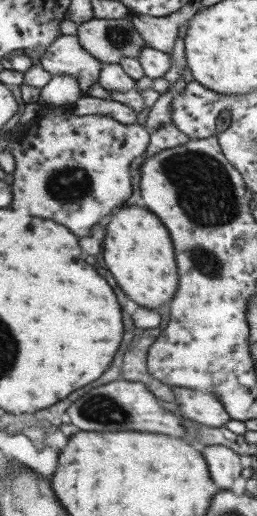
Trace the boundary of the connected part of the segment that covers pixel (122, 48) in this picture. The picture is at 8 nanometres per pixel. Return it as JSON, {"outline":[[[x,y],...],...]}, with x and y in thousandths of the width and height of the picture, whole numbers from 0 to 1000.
{"outline":[[[506,31],[424,39],[370,33],[366,37],[350,37],[350,41],[304,47],[300,56],[304,64],[296,72],[311,87],[397,122],[463,124],[475,110],[537,112],[545,99],[560,91],[576,91],[568,78],[553,74],[553,66],[521,52],[518,39]]]}

